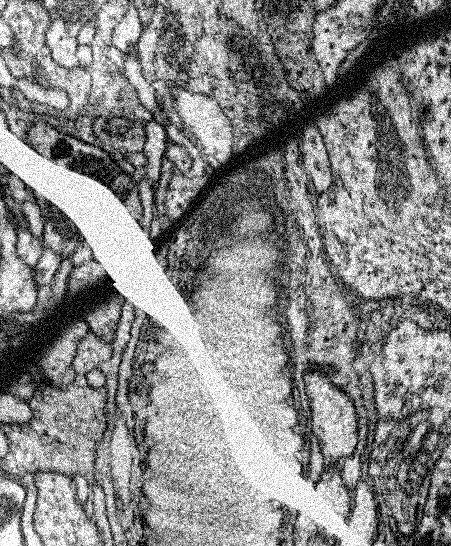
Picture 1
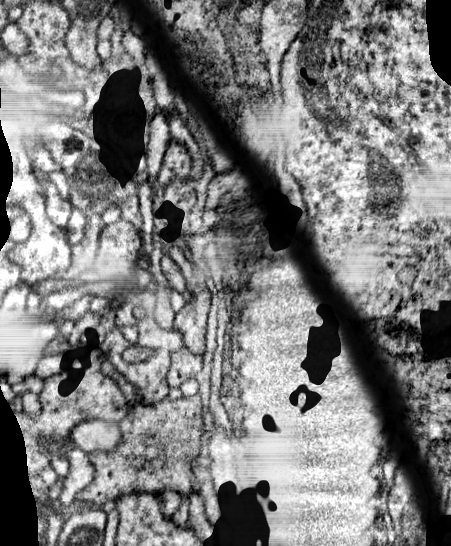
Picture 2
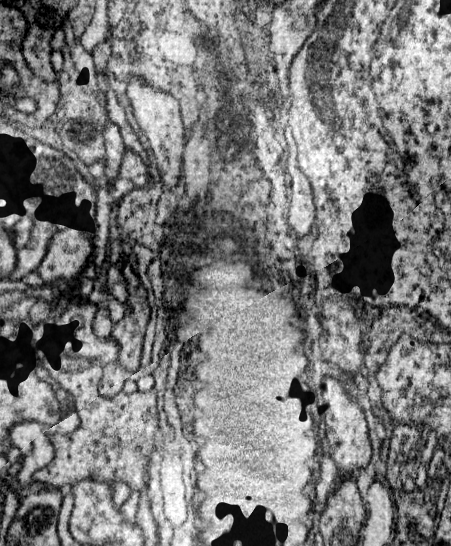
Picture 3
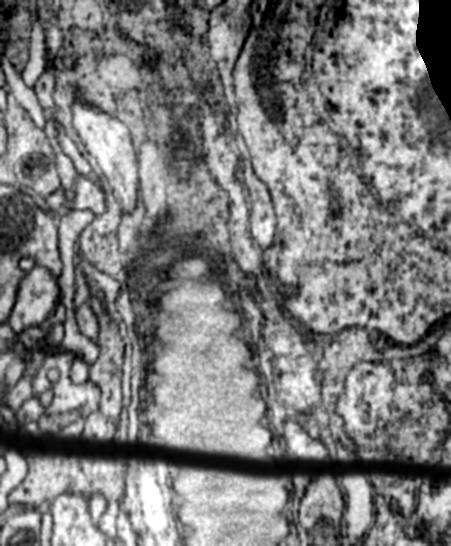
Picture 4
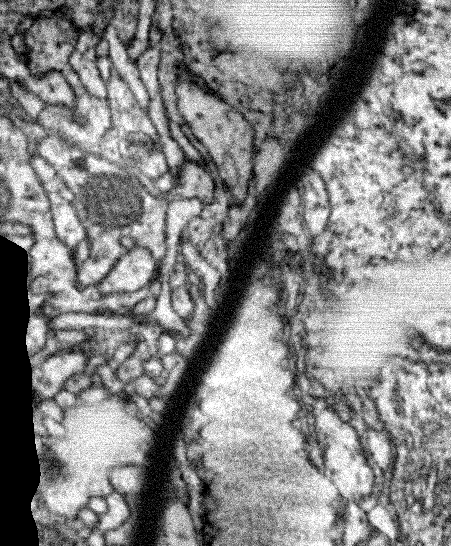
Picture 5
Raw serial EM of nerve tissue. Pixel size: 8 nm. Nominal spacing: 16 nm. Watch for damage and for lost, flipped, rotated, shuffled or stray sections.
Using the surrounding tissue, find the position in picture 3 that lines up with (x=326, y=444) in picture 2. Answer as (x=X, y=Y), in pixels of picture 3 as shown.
(x=264, y=458)

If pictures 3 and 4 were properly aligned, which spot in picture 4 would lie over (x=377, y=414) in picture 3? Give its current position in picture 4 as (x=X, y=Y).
(x=340, y=447)

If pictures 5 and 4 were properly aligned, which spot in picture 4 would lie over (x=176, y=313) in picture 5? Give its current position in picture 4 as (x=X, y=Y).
(x=83, y=334)

